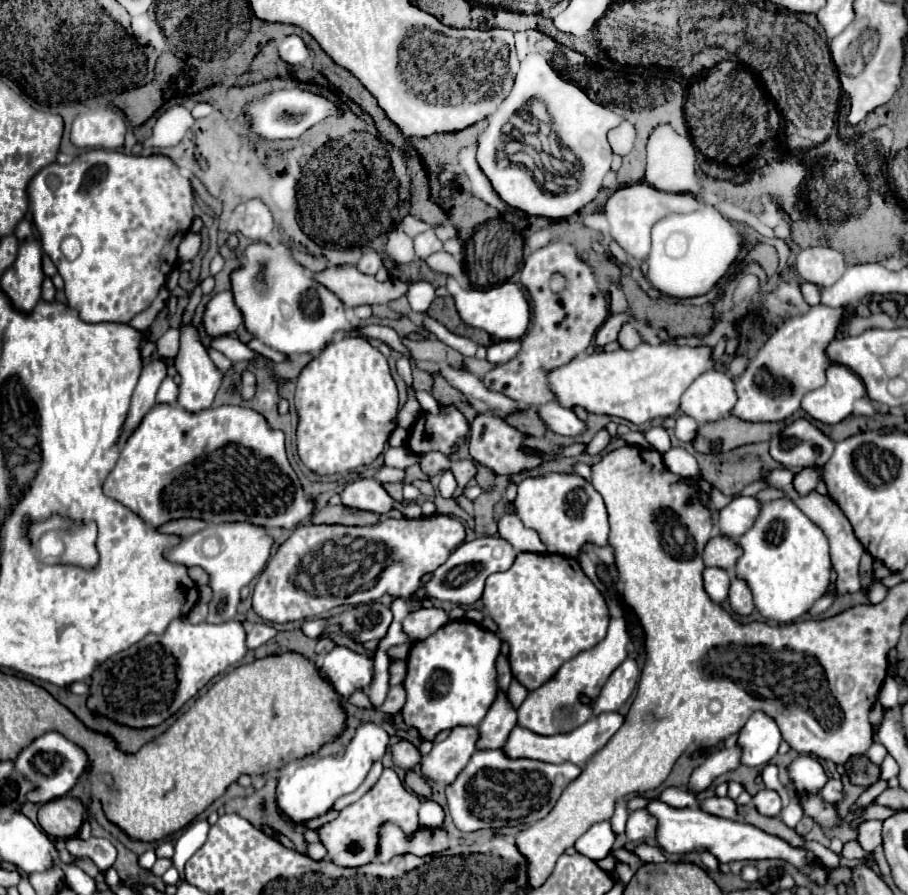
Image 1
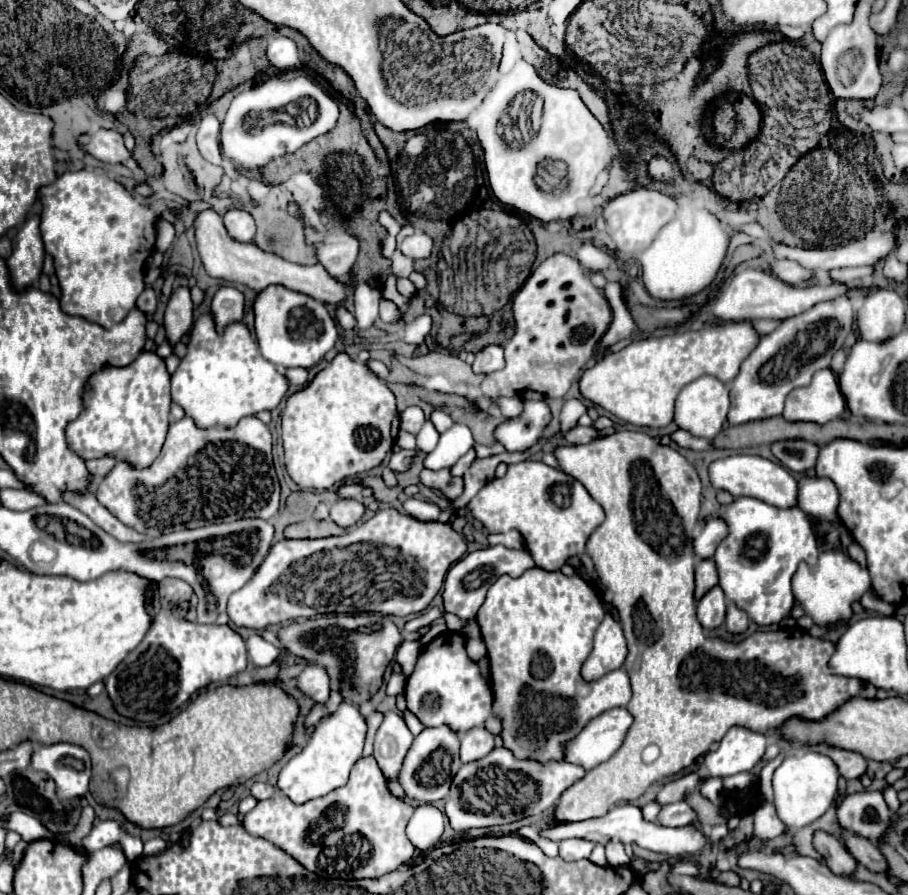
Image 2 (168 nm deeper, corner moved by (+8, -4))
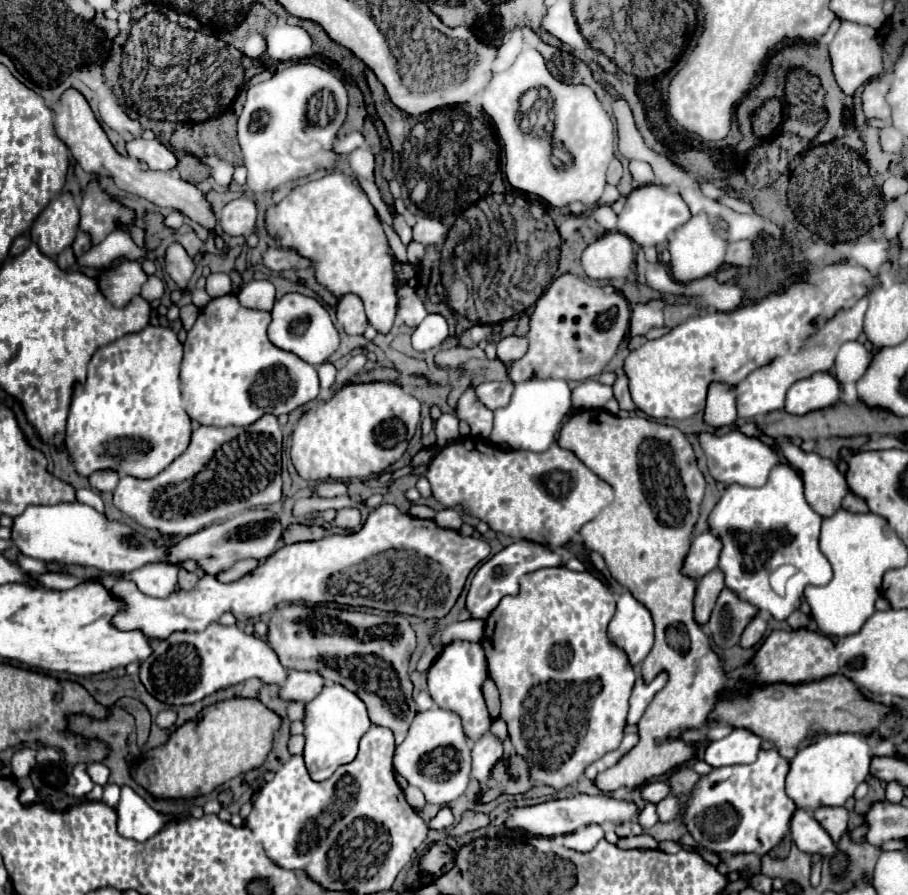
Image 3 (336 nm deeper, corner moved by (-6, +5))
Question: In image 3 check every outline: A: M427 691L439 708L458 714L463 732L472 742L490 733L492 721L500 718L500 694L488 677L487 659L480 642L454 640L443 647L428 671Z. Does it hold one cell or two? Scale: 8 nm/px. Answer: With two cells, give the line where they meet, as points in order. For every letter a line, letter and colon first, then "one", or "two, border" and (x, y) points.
A: two, border (487, 676), (482, 682), (480, 689), (491, 721)

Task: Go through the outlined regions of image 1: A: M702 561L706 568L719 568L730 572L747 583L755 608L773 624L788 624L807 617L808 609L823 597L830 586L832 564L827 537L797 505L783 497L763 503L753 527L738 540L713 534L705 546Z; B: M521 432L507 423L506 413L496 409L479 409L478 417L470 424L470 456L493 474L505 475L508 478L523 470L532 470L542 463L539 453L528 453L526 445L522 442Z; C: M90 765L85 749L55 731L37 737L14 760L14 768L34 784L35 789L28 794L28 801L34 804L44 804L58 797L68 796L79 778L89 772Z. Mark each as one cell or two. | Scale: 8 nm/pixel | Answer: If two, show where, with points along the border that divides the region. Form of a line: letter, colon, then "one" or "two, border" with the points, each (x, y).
A: two, border (737, 540), (736, 544), (741, 553), (736, 559), (732, 573)
B: one
C: one

